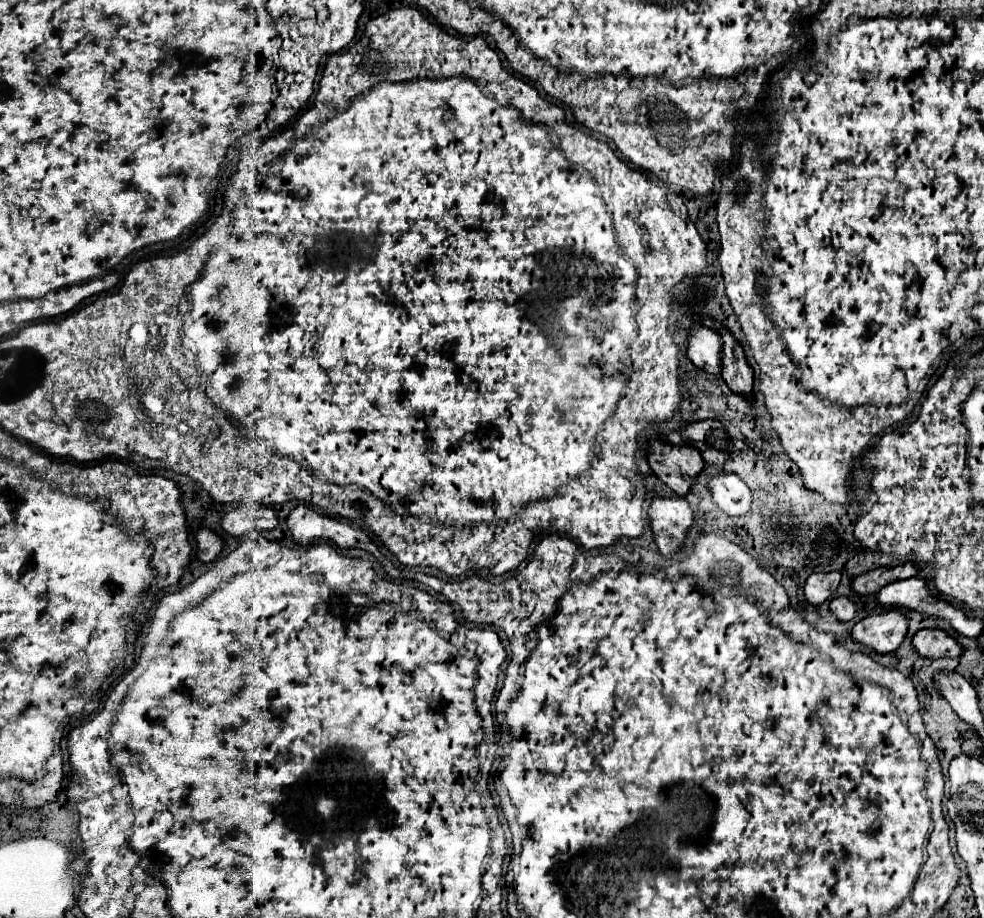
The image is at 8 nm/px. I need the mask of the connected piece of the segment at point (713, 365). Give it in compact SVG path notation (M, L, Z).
M694 326L694 332L690 336L688 346L688 358L694 362L696 368L706 370L708 374L720 374L722 372L722 336L718 332Z

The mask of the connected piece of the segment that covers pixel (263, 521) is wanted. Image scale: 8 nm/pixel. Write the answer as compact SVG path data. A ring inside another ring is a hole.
M244 504L230 510L222 518L222 530L234 538L246 536L254 530L272 530L276 526L276 514L262 504Z

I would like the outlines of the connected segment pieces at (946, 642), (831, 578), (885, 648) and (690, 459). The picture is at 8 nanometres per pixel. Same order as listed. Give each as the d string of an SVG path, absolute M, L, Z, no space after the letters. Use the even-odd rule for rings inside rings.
M918 630L912 638L912 646L922 658L956 658L962 648L944 630Z
M830 572L830 574L812 574L806 580L804 586L804 596L806 602L812 606L824 604L838 588L840 584L840 572Z
M890 610L862 618L852 628L852 640L876 650L878 654L888 654L902 644L906 630L906 618L898 610Z
M650 440L646 456L656 476L678 496L686 496L690 492L704 468L702 456L690 446L670 446Z

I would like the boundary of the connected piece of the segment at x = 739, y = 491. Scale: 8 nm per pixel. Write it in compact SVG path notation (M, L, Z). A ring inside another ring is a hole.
M722 474L722 476L710 478L708 488L712 490L714 502L728 516L744 516L750 512L752 490L736 474Z

